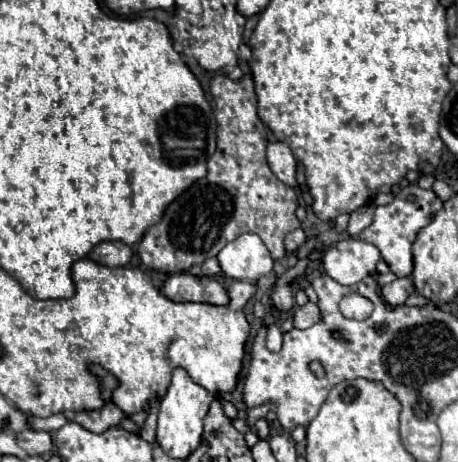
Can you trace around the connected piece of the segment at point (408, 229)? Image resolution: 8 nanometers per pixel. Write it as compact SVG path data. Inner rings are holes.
M410 184L406 186L396 198L392 204L388 206L378 206L376 208L376 214L374 214L374 222L362 230L360 234L360 240L366 240L374 246L378 246L378 250L382 252L382 258L384 262L390 266L390 270L396 274L396 276L410 276L412 274L412 268L414 268L414 262L412 262L412 242L416 240L416 234L422 226L426 226L436 210L440 210L442 202L440 198L432 192L432 190L422 190L420 186L416 184ZM410 194L416 196L416 202L410 202Z

